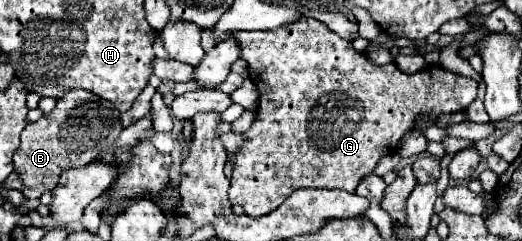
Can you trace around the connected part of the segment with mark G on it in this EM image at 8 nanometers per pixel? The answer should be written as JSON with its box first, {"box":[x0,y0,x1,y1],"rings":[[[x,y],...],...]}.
{"box":[229,16,477,218],"rings":[[[313,16],[307,18],[299,18],[299,22],[295,22],[295,26],[279,26],[275,30],[259,30],[259,32],[239,32],[233,34],[237,38],[237,42],[241,44],[241,58],[247,60],[249,64],[249,78],[257,84],[261,98],[259,98],[259,106],[257,106],[257,120],[253,122],[253,126],[247,130],[247,140],[243,150],[237,154],[235,160],[235,168],[233,168],[233,178],[231,178],[231,188],[229,188],[229,202],[233,204],[241,204],[245,214],[257,218],[263,214],[269,214],[271,210],[279,208],[285,198],[299,190],[299,188],[341,188],[347,192],[353,192],[357,188],[357,184],[361,182],[363,176],[371,174],[371,170],[377,166],[377,162],[385,156],[395,152],[397,142],[400,142],[403,134],[408,130],[414,129],[415,116],[421,112],[439,116],[441,112],[457,112],[467,108],[475,98],[477,98],[477,82],[473,78],[465,78],[459,74],[453,74],[441,66],[427,66],[425,70],[417,72],[417,74],[405,74],[399,70],[399,66],[395,62],[389,62],[385,66],[377,66],[373,64],[365,52],[357,52],[353,48],[353,44],[349,40],[343,40],[339,34],[335,34],[333,30],[327,28],[327,24],[319,22]]]}

